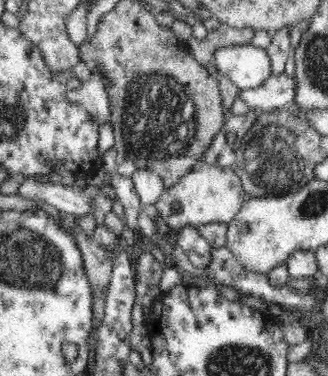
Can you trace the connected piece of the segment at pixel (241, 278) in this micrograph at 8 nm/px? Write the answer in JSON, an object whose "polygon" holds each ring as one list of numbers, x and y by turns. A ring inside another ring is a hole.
{"polygon":[[227,247,211,248,211,260,204,270,205,275,213,276,221,284,231,286,241,293,263,296,267,301,279,302,297,306,297,294,289,286,281,287,270,284,268,275,265,273,251,272,241,264],[289,290,289,294,287,294]]}

